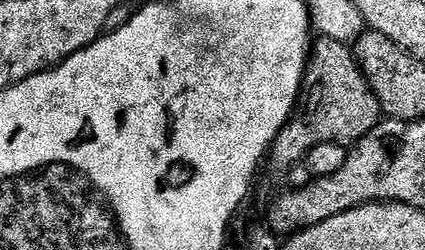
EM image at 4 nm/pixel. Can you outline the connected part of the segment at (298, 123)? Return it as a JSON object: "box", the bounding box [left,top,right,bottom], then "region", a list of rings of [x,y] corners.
{"box":[270,38,380,173],"region":[[[317,38],[311,44],[308,65],[304,68],[304,84],[296,109],[288,118],[288,124],[272,142],[270,163],[281,173],[287,173],[307,160],[314,145],[337,143],[349,148],[357,143],[370,129],[380,124],[380,102],[374,97],[368,78],[361,71],[351,46],[342,41]]]}

